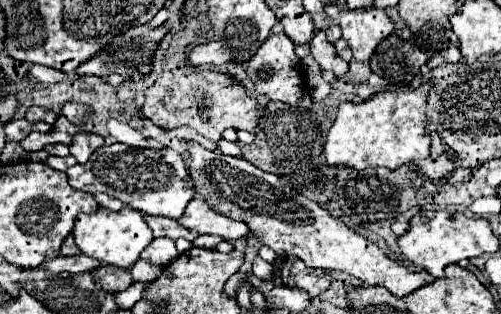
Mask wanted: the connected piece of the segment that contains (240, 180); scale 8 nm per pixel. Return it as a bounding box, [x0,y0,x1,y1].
[189,141,435,297]

